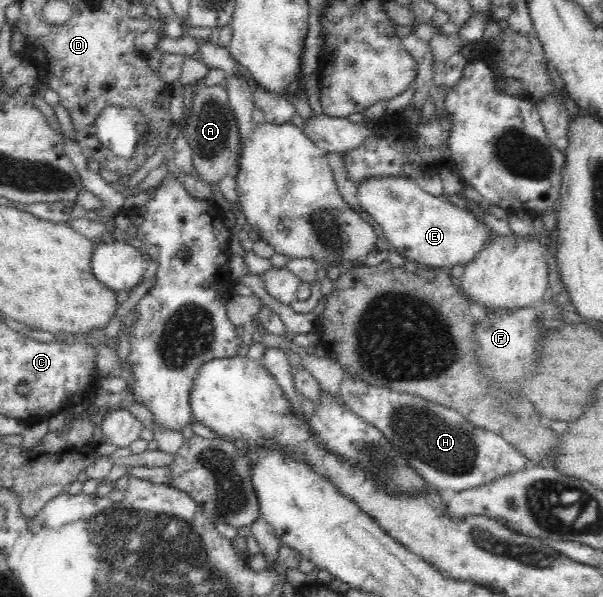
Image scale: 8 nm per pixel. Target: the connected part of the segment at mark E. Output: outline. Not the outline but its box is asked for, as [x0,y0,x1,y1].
[358,175,489,268]

